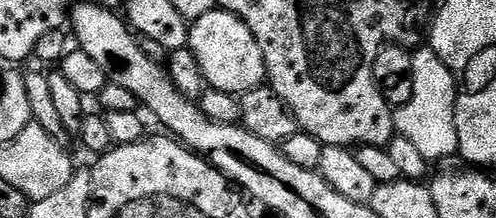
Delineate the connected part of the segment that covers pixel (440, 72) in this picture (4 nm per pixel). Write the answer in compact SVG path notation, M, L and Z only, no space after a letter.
M419 47L411 53L412 98L394 110L395 132L409 139L429 163L455 157L459 152L455 130L455 98L457 79L430 47Z

